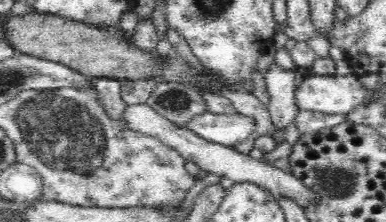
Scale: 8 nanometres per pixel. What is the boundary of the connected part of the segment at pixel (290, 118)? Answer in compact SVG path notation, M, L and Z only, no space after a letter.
M275 64L270 66L269 72L264 76L266 90L270 95L268 112L270 113L273 125L276 127L274 133L275 141L283 143L283 131L294 123L298 116L298 107L295 103L294 71L284 71Z

